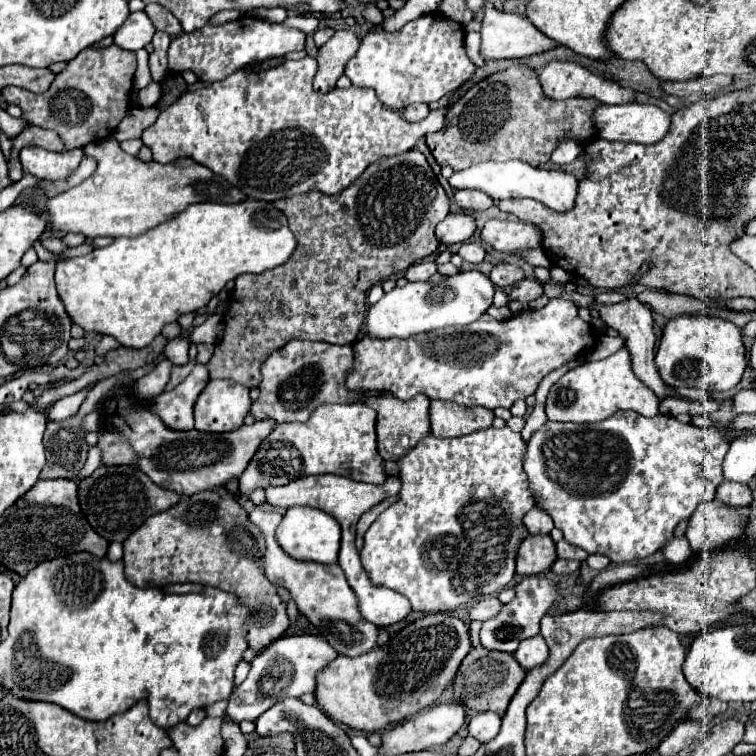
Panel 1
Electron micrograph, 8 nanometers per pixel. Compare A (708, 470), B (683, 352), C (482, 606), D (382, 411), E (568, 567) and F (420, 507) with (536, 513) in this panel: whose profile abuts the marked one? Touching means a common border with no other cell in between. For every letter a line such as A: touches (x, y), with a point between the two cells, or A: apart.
A: touches (546, 513)
B: apart
C: apart
D: apart
E: apart
F: touches (524, 516)

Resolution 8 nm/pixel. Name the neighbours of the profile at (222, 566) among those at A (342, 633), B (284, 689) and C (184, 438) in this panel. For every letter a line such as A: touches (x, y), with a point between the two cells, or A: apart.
A: touches (265, 550)
B: touches (271, 643)
C: touches (203, 490)

